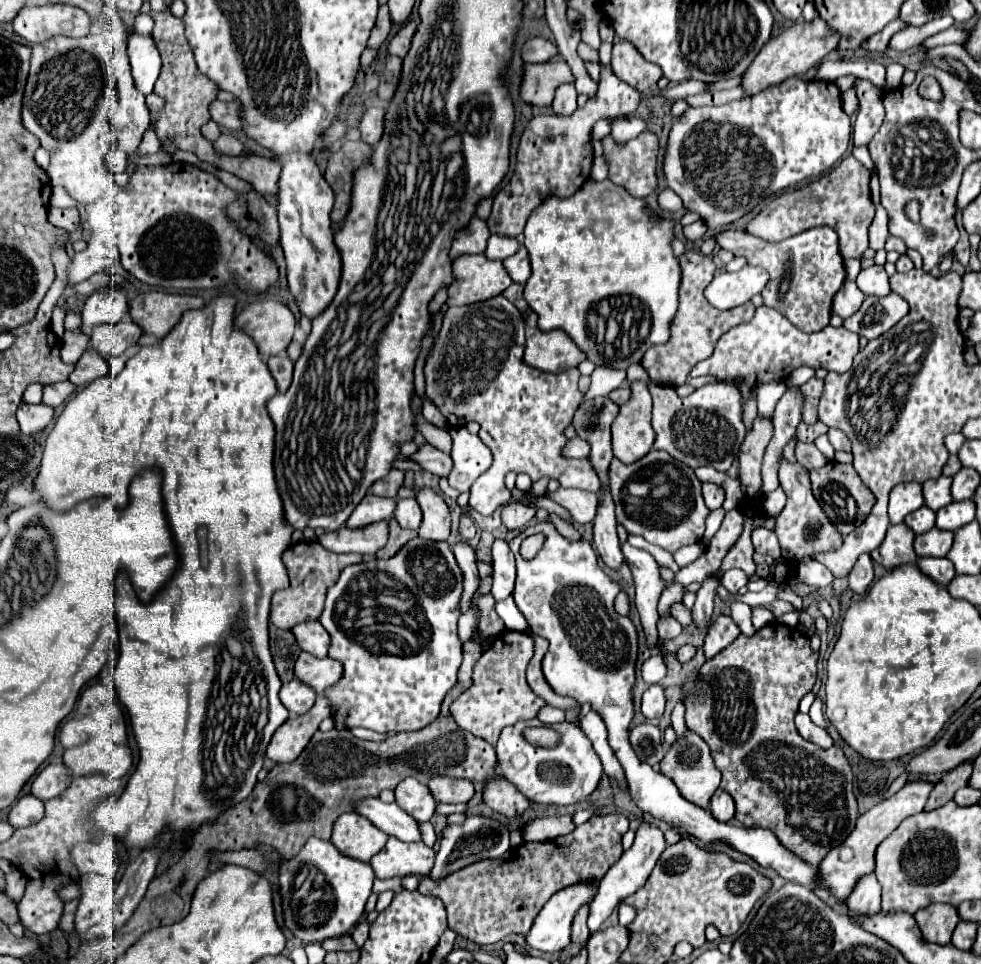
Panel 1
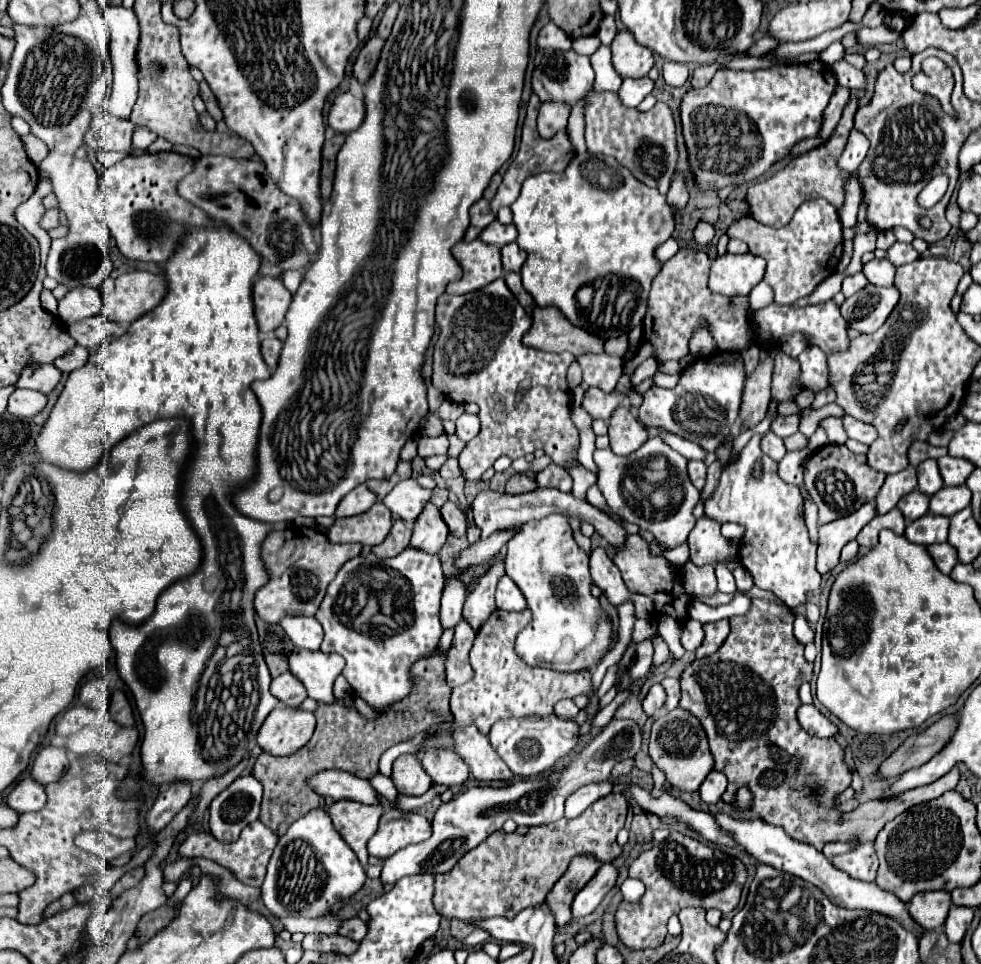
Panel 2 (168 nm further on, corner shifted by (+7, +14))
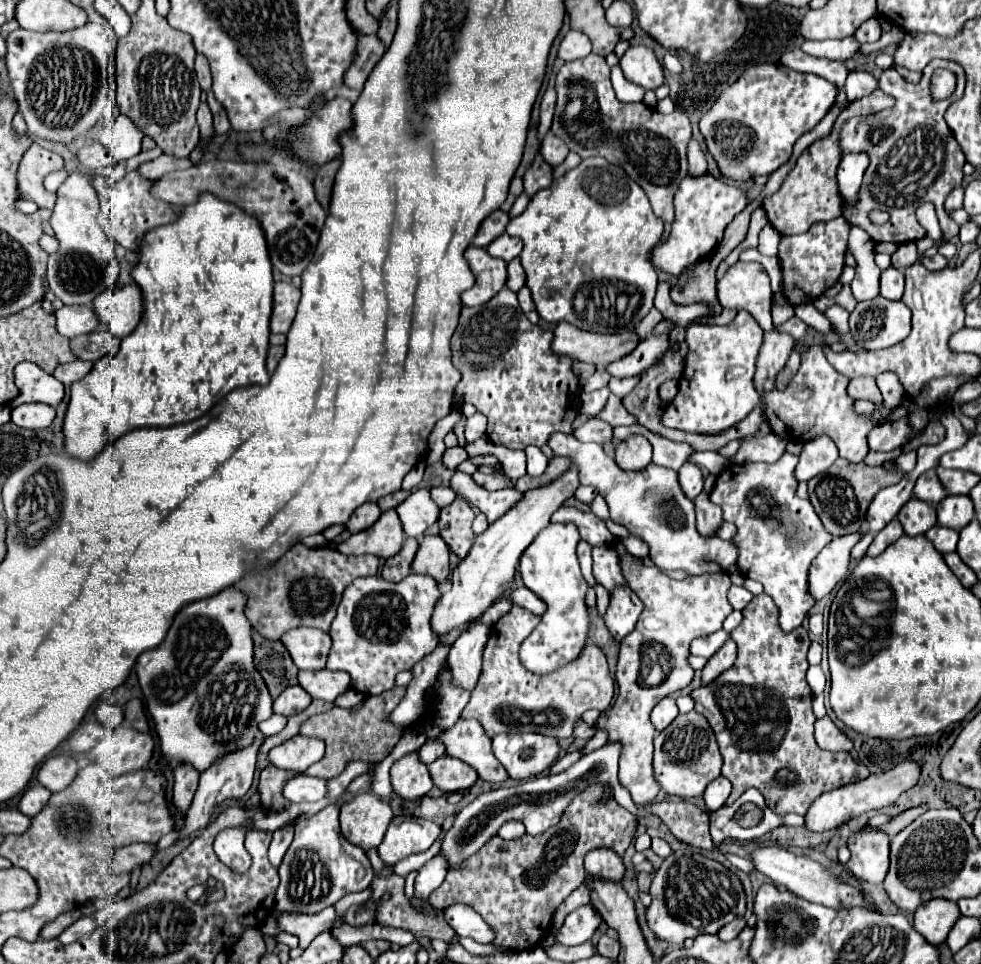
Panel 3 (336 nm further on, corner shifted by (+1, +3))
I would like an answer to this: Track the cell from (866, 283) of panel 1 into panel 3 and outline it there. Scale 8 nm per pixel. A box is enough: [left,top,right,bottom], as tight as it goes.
[881,267,903,299]

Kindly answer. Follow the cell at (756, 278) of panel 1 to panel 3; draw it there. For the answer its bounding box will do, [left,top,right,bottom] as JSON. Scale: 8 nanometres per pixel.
[717,261,773,333]

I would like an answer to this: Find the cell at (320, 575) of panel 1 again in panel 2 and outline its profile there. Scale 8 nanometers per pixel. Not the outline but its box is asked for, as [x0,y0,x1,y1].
[255,526,361,624]

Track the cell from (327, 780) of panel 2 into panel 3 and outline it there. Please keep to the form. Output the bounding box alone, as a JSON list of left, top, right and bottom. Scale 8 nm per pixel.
[283,775,329,803]

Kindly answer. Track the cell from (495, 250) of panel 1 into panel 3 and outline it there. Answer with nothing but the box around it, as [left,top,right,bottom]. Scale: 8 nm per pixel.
[487,233,523,263]

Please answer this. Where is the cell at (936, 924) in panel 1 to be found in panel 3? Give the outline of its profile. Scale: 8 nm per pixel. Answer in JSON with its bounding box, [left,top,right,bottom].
[915,899,961,945]

